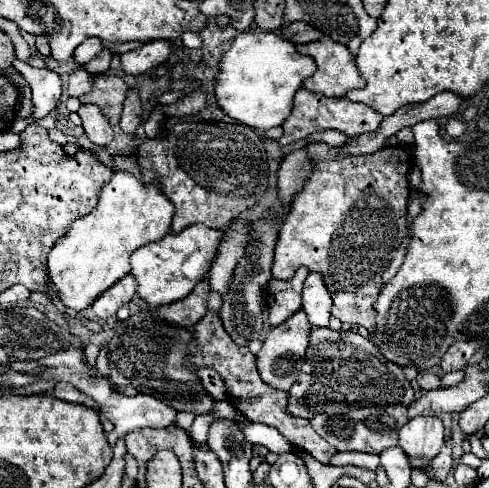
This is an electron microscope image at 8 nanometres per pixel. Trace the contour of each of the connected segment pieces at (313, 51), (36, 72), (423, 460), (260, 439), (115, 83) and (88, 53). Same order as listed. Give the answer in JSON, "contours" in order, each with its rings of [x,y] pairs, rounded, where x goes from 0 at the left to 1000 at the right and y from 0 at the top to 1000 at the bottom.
{"contours":[[[[661,74],[632,90],[616,90],[607,94],[607,107],[632,111],[648,131],[644,152],[620,168],[620,180],[697,201],[710,184],[746,176],[746,164],[738,160],[726,131],[726,115],[710,94],[677,82],[673,74]]],[[[27,123],[27,135],[39,143],[39,152],[59,168],[63,184],[67,184],[67,230],[55,242],[35,242],[22,258],[27,275],[43,275],[47,262],[55,262],[59,254],[92,242],[121,209],[125,201],[125,160],[92,139],[67,139],[43,123]]],[[[853,852],[816,881],[816,914],[832,930],[840,959],[873,959],[906,914],[906,869],[890,852]]],[[[485,865],[493,885],[501,889],[501,902],[517,914],[542,914],[550,926],[558,930],[579,930],[579,926],[591,926],[599,922],[599,914],[579,902],[579,893],[554,877],[554,873],[542,873],[542,869],[497,869],[497,865]]],[[[207,148],[190,164],[190,180],[178,193],[166,193],[166,213],[194,213],[207,221],[211,238],[227,258],[243,254],[247,221],[256,209],[264,176],[235,148]]],[[[178,78],[153,107],[149,107],[149,123],[153,123],[153,131],[157,135],[170,135],[170,131],[178,131],[194,111],[202,111],[207,107],[207,86],[202,86],[202,78]]]]}

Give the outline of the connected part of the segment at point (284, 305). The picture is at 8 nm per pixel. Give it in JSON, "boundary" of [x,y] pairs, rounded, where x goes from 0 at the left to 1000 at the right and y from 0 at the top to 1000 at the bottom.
{"boundary":[[[611,549],[595,574],[554,574],[550,578],[550,607],[546,607],[546,635],[550,635],[550,664],[571,668],[595,643],[616,631],[616,590],[628,570],[632,553]]]}

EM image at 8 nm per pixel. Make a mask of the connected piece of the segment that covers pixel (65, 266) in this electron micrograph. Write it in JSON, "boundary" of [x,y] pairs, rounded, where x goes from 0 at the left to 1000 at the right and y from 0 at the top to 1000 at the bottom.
{"boundary":[[[235,352],[223,377],[211,381],[198,426],[182,443],[153,451],[141,480],[129,484],[96,525],[100,570],[112,582],[125,619],[149,639],[182,631],[207,598],[264,561],[260,529],[280,508],[317,496],[346,475],[350,447],[354,422],[329,398],[325,377],[297,381],[264,352]]]}

